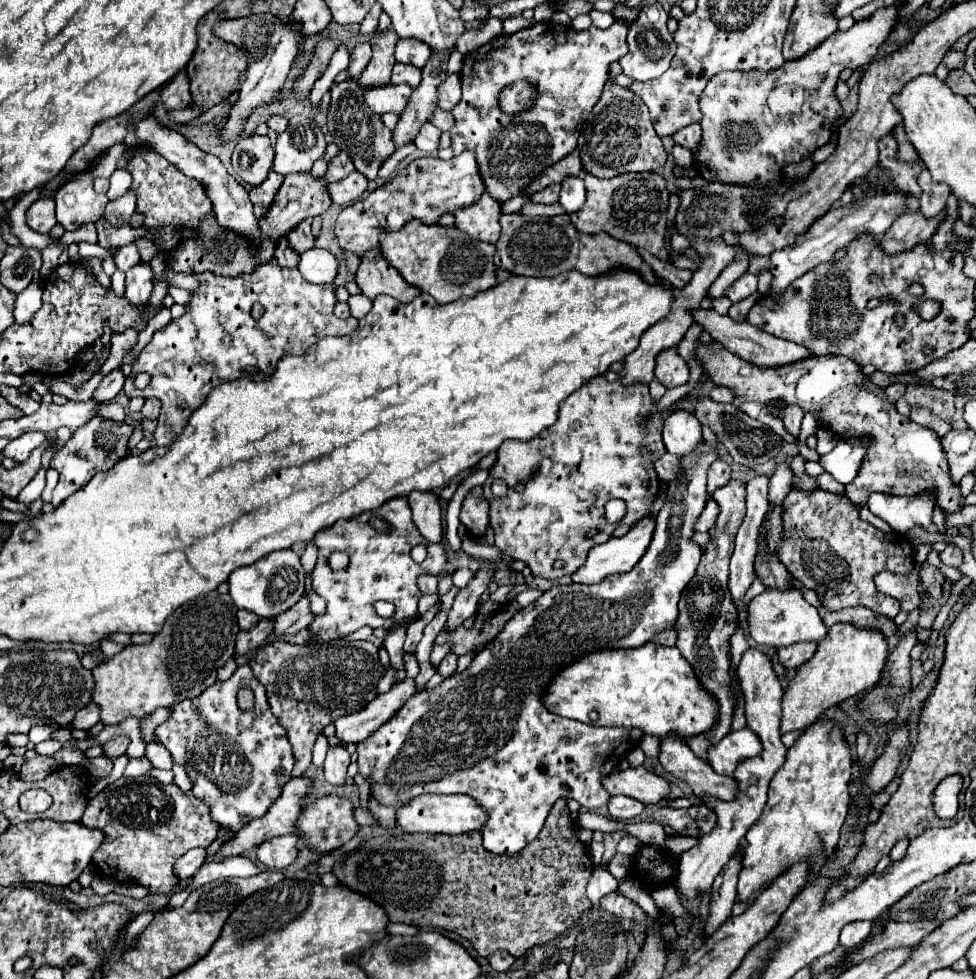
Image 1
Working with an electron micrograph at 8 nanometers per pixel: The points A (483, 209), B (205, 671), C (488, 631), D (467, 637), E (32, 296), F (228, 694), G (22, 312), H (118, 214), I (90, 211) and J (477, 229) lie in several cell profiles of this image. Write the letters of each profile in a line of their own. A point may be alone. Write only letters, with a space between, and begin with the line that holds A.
A J
B
C D
E G
F
H
I

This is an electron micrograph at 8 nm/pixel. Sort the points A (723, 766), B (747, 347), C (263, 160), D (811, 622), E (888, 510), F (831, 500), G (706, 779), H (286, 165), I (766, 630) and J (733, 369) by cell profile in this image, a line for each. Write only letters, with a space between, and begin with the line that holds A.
A
B
C
D I
E
F
G
H
J

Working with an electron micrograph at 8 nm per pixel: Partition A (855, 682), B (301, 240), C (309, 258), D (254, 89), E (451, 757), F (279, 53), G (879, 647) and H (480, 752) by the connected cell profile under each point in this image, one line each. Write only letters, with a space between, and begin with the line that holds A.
A G
B
C
D F
E H

